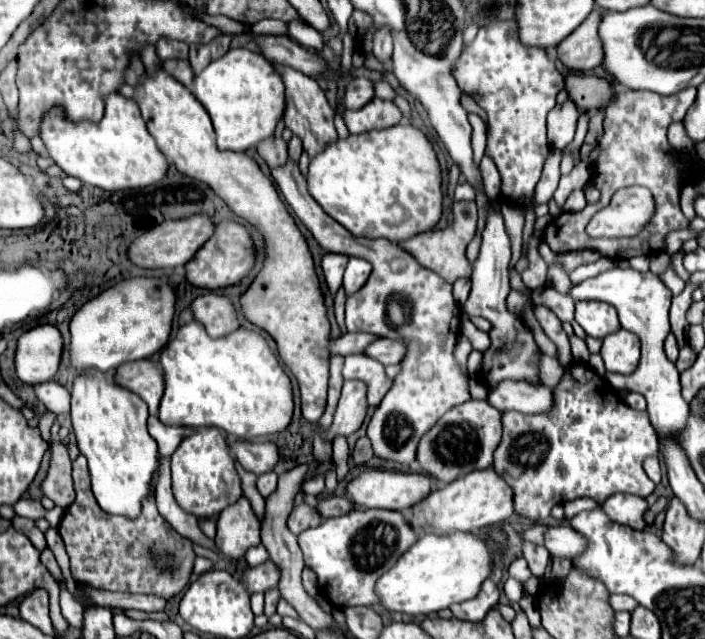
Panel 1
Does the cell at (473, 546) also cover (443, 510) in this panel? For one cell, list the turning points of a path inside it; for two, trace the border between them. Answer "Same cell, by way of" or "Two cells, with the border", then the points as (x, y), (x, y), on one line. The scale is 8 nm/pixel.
Two cells, with the border (421, 532), (428, 531), (429, 533), (436, 533), (437, 535), (443, 536), (447, 533), (462, 531), (478, 535)

